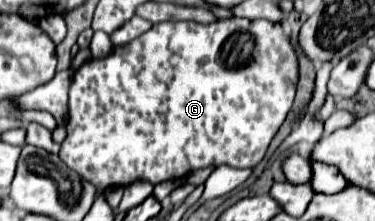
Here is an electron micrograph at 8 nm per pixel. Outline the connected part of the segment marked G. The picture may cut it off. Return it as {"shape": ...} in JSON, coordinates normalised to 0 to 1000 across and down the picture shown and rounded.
{"shape":[[[613,77],[613,86],[576,86],[571,104],[523,104],[523,95],[437,95],[405,113],[400,140],[341,195],[336,213],[309,213],[288,258],[277,267],[240,267],[229,276],[192,348],[187,385],[187,448],[181,448],[181,620],[171,629],[160,665],[160,719],[203,774],[219,810],[245,828],[261,864],[277,864],[299,837],[309,846],[336,846],[357,819],[400,819],[405,837],[453,819],[453,810],[480,810],[496,801],[501,783],[539,765],[539,756],[677,756],[688,747],[709,674],[757,557],[768,502],[784,475],[789,439],[789,385],[795,385],[795,231],[779,204],[773,167],[763,167],[757,131],[747,104],[715,95],[715,86],[640,86],[640,77]]]}

